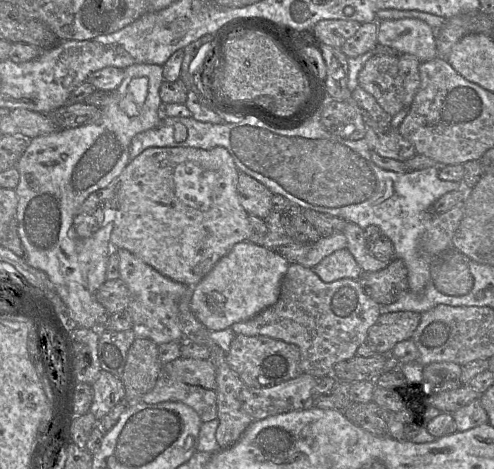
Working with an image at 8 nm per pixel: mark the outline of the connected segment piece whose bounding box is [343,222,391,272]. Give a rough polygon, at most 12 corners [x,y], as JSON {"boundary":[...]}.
{"boundary":[[347,222],[347,249],[363,272],[377,272],[391,260],[376,259],[365,232]]}

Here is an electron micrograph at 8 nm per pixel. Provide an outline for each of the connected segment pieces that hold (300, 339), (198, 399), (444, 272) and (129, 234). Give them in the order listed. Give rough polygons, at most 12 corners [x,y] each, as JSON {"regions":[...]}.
{"regions":[[[290,264],[277,302],[231,326],[295,344],[302,374],[356,356],[380,308],[358,280]],[[209,359],[164,364],[141,401],[180,402],[202,423],[217,419],[217,383]],[[449,249],[433,259],[436,289],[468,294],[474,284],[468,257]],[[152,147],[90,202],[195,286],[250,236],[224,147]]]}

